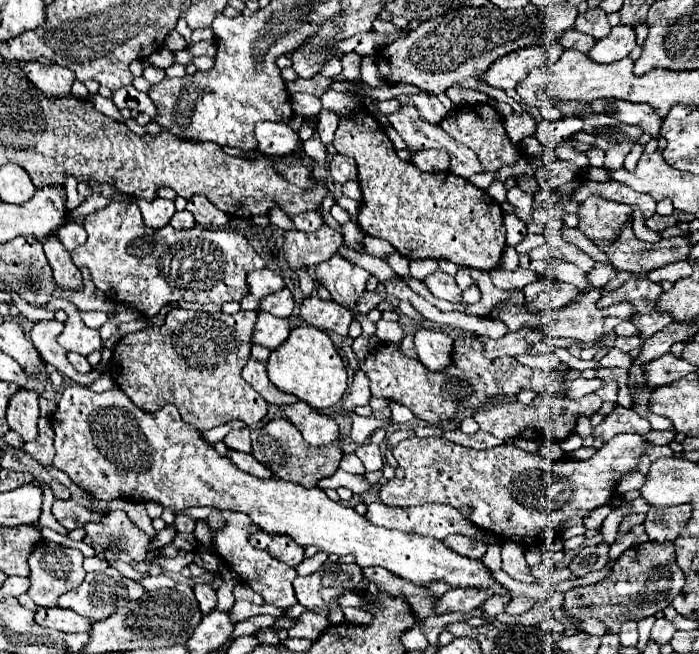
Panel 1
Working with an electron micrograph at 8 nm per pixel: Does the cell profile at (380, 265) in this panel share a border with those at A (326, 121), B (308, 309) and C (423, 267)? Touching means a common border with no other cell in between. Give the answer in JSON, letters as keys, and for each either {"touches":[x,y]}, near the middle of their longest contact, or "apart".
{"A":"apart","B":"apart","C":"apart"}

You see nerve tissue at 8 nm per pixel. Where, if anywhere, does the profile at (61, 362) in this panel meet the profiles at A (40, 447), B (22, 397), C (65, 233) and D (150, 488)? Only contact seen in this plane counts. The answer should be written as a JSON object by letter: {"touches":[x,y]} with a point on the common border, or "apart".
{"A":"apart","B":"apart","C":"apart","D":{"touches":[79,384]}}

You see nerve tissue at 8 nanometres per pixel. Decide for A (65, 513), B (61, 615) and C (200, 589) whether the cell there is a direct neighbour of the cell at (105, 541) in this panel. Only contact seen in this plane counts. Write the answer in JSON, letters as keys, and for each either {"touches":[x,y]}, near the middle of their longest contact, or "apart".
{"A":{"touches":[92,521]},"B":"apart","C":"apart"}

